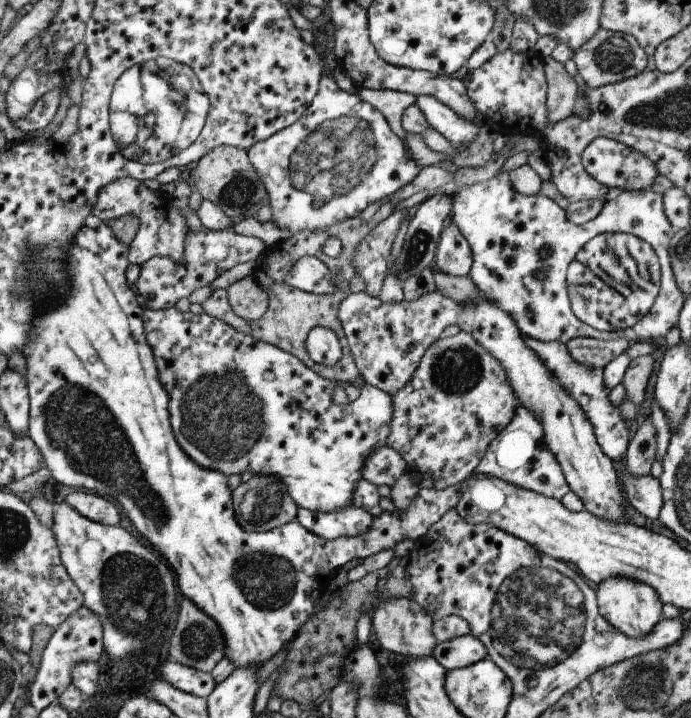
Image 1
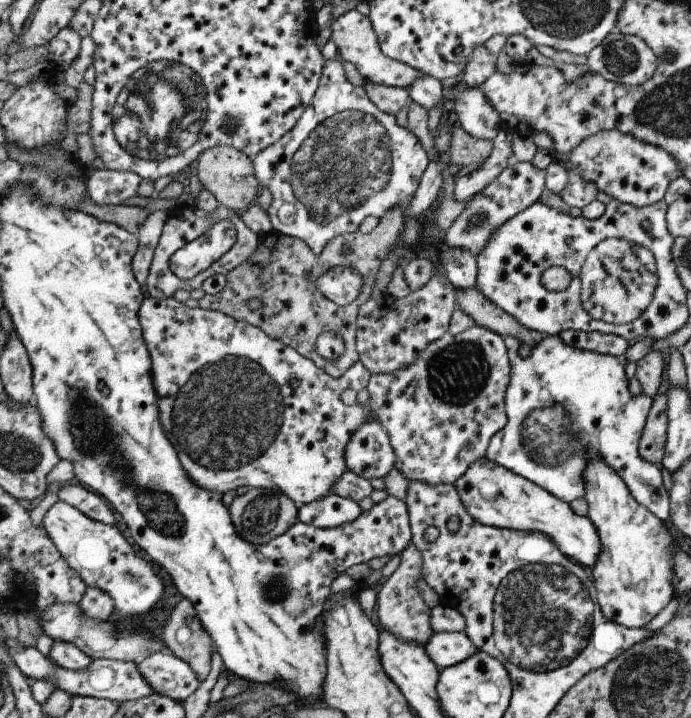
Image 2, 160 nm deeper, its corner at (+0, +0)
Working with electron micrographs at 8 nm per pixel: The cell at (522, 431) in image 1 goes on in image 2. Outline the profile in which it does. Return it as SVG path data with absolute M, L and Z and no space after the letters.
M557 335L546 336L543 340L540 340L530 350L527 356L523 357L519 354L520 341L513 337L503 337L504 345L506 346L507 358L510 364L510 375L508 385L504 392L504 413L506 416L506 423L501 430L498 430L487 443L485 458L488 458L491 462L510 470L511 473L522 476L525 480L532 482L563 502L569 504L576 498L584 496L585 481L583 478L583 471L585 470L585 464L588 459L601 459L607 466L610 466L618 475L619 478L626 484L627 490L631 493L631 496L641 505L644 506L650 513L653 513L660 521L667 521L669 514L669 499L668 492L661 484L661 469L660 466L655 463L648 463L641 458L638 453L638 442L643 430L646 416L650 406L652 405L652 398L649 398L645 393L639 393L633 396L628 389L628 378L624 371L625 364L628 360L625 355L613 356L608 354L599 354L591 351L576 349L569 344L565 343Z

